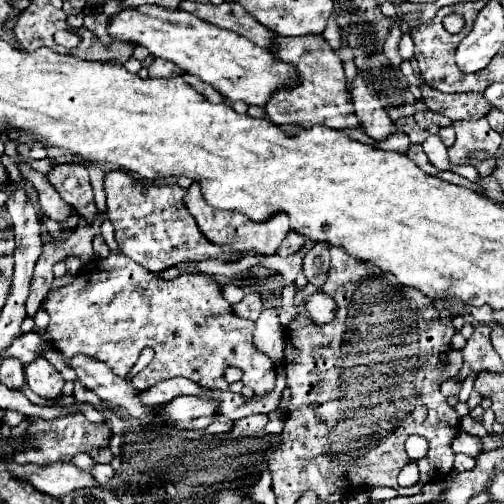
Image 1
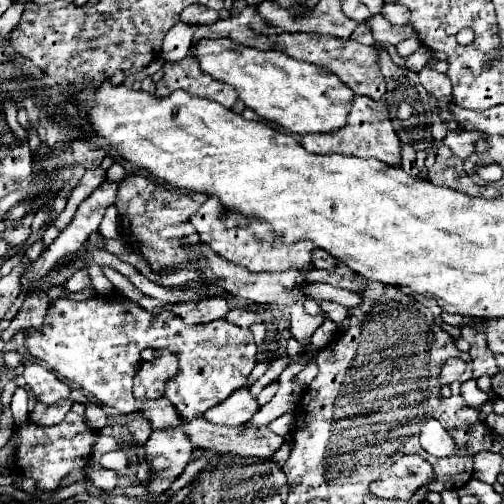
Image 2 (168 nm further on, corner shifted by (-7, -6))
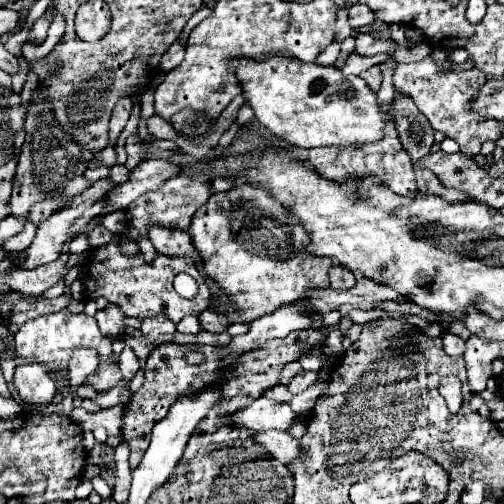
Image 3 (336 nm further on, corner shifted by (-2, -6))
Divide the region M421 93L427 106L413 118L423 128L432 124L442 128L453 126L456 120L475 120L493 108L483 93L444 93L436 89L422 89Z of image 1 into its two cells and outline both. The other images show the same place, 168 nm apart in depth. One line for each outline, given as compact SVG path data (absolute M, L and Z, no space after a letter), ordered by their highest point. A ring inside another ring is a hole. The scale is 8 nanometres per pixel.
M422 89L422 100L430 111L456 120L475 120L486 116L491 102L483 93L444 93L436 89Z
M428 107L418 110L413 116L416 125L420 127L429 127L430 125L436 125L439 127L453 126L453 121L446 117L446 115L440 115L439 113L434 113L430 111Z

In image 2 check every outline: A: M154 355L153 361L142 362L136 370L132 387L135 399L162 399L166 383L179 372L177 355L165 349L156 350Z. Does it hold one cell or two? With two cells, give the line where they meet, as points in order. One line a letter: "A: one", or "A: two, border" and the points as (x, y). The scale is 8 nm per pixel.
A: one

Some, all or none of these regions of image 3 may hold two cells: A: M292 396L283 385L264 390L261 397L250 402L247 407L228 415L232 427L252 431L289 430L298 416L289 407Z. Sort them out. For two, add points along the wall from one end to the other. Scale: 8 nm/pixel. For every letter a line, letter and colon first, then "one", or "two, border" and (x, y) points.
A: two, border (262, 396), (277, 401), (284, 401), (288, 404)

